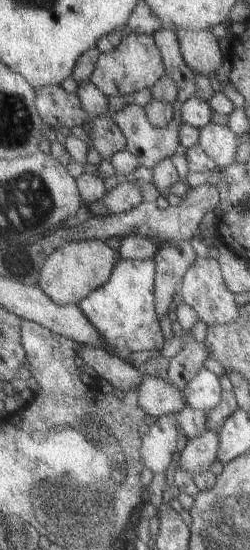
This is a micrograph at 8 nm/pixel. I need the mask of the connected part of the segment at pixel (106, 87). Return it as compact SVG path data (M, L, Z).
M130 32L123 36L112 50L99 53L87 81L104 96L123 96L128 93L150 89L160 75L164 75L163 63L160 53L152 41L151 34L138 34Z

